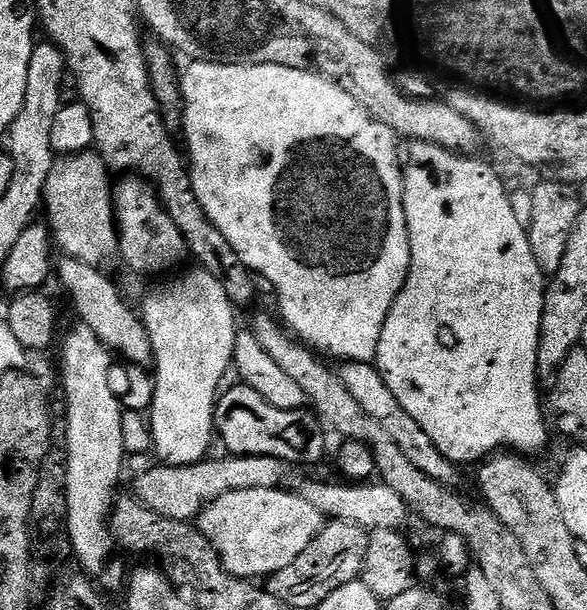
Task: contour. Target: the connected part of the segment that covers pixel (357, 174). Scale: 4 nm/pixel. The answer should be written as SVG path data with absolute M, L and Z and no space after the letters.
M197 61L191 62L189 66L180 75L183 106L180 127L181 130L186 130L185 150L188 152L190 186L204 213L210 218L212 225L216 225L216 229L224 233L224 241L228 241L228 245L236 249L246 268L254 275L263 275L268 277L268 281L272 281L276 304L282 310L281 322L301 342L307 345L318 343L319 352L327 356L335 355L338 361L371 362L378 354L382 321L388 317L410 272L410 238L402 196L404 163L400 158L400 147L398 151L399 136L373 119L353 97L341 91L335 83L313 71L280 65L224 65Z

